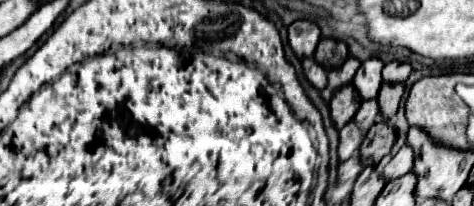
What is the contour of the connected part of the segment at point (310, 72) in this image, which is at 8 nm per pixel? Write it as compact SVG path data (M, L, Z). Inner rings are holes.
M312 57L302 61L302 73L304 73L304 77L308 79L308 83L310 83L314 89L324 89L324 87L326 87L326 71L324 71L324 67L318 65Z

